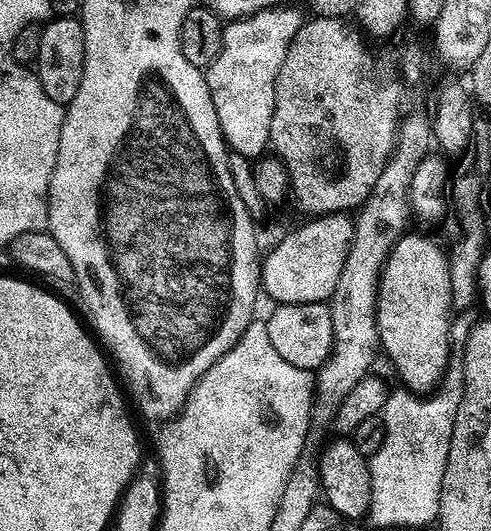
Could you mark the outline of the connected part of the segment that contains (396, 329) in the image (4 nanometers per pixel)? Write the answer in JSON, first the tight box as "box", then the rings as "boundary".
{"box":[376,232,453,395],"boundary":[[[405,232],[404,236],[396,240],[396,245],[390,251],[386,260],[384,260],[384,270],[380,272],[380,285],[376,289],[376,322],[378,323],[378,335],[380,336],[380,349],[386,356],[392,360],[392,365],[396,368],[396,373],[401,377],[403,388],[412,390],[413,393],[421,395],[435,390],[440,383],[440,378],[444,376],[444,369],[448,366],[448,332],[451,327],[450,318],[453,316],[451,305],[451,287],[450,287],[450,267],[448,266],[448,254],[445,246],[439,245],[432,237],[427,237],[424,233]]]}

